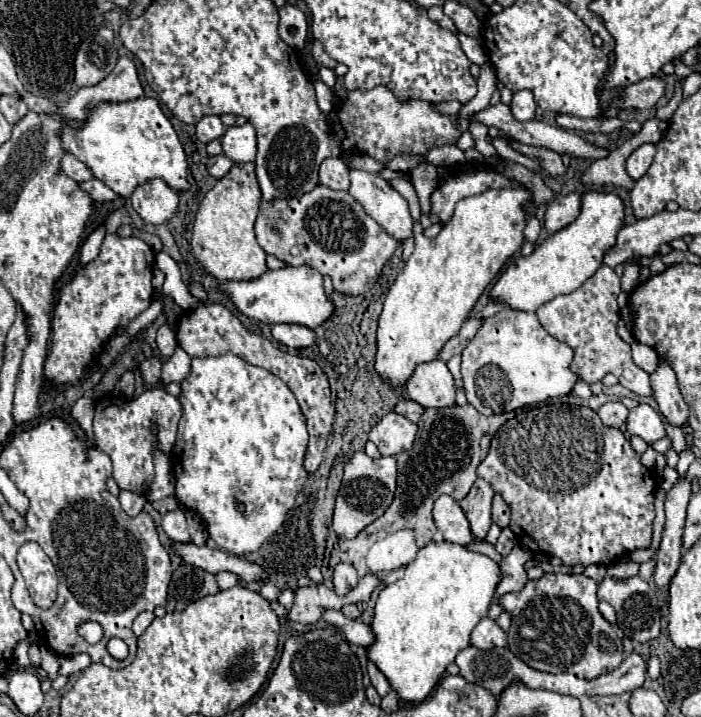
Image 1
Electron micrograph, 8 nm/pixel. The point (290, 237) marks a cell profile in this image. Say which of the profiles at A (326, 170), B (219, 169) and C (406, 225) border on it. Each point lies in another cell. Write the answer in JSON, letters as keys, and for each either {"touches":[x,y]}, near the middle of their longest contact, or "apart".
{"A":{"touches":[331,188]},"B":"apart","C":{"touches":[373,218]}}

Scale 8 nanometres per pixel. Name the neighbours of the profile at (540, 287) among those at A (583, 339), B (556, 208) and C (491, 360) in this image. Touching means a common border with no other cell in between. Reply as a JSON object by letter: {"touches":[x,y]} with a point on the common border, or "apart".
{"A":{"touches":[569,292]},"B":{"touches":[573,220]},"C":{"touches":[520,310]}}

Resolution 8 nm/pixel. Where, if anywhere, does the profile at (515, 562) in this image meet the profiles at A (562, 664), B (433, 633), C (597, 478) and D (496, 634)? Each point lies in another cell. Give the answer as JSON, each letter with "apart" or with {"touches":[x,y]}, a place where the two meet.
{"A":{"touches":[512,591]},"B":{"touches":[498,581]},"C":{"touches":[523,546]},"D":"apart"}

